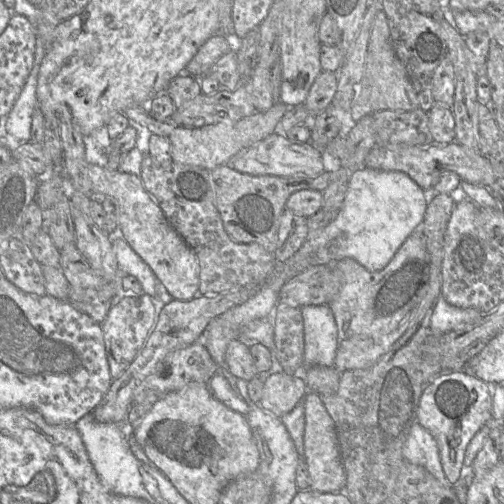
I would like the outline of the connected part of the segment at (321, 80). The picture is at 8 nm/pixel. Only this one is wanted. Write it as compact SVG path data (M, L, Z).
M322 70L316 77L303 104L311 116L319 114L332 104L337 81L338 74L332 71Z

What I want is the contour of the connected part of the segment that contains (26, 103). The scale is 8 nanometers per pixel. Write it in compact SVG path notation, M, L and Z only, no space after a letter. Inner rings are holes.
M42 61L33 65L19 97L6 116L5 127L7 132L26 142L29 142L31 138L32 116L37 106L36 89Z

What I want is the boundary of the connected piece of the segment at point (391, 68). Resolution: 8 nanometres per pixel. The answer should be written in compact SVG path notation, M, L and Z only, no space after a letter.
M379 10L374 18L368 41L365 69L357 96L350 109L352 123L378 111L412 111L419 108L416 92L406 69L398 59L391 43L386 13Z

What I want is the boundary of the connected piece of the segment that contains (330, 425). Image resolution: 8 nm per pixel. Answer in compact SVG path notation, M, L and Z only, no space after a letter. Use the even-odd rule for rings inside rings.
M307 391L302 402L305 408L303 460L308 467L310 490L320 493L345 492L345 470L340 457L334 422L319 394Z

